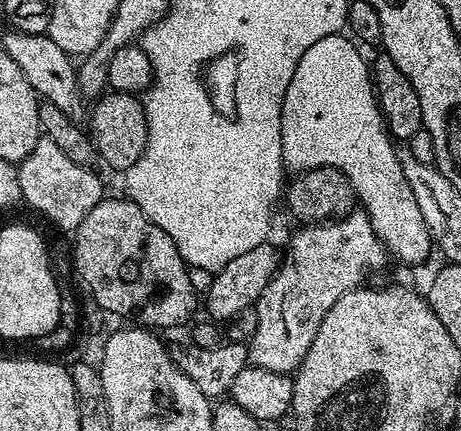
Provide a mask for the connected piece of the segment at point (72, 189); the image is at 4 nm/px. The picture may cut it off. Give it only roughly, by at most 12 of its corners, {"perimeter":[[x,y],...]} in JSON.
{"perimeter":[[45,136],[18,163],[23,202],[67,232],[105,197]]}

